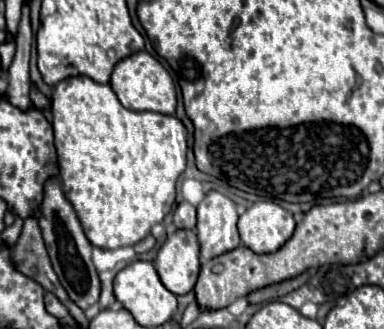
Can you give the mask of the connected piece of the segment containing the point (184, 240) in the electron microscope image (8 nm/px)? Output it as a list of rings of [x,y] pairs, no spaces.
[[[179,229],[157,253],[155,269],[161,283],[173,295],[185,295],[193,291],[199,277],[199,243],[193,231]]]

